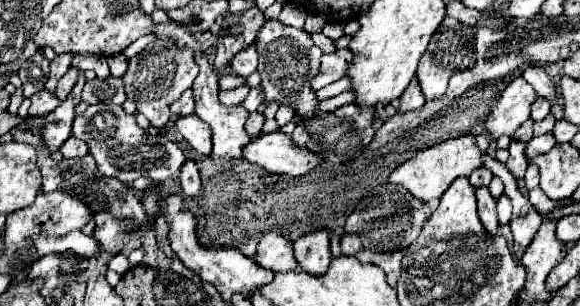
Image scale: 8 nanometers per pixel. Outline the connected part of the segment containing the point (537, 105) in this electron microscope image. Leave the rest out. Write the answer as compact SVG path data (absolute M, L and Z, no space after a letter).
M538 98L532 104L532 120L534 122L540 122L548 112L550 112L550 102L544 102L544 98Z

